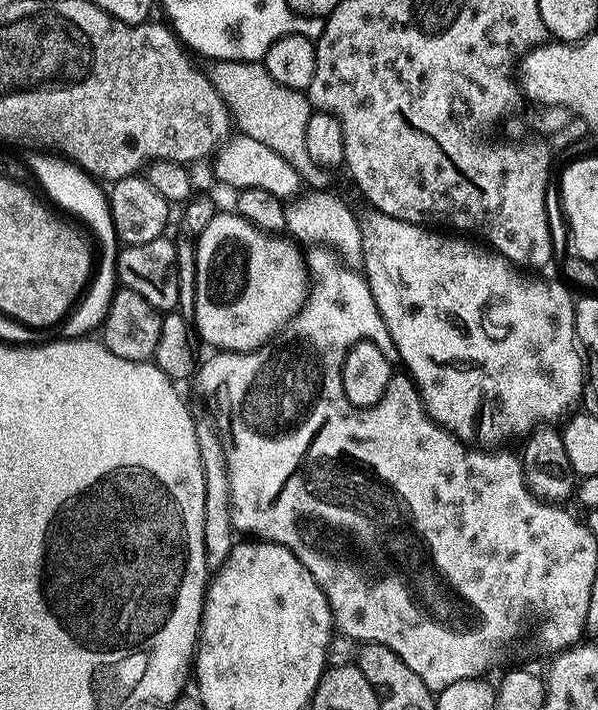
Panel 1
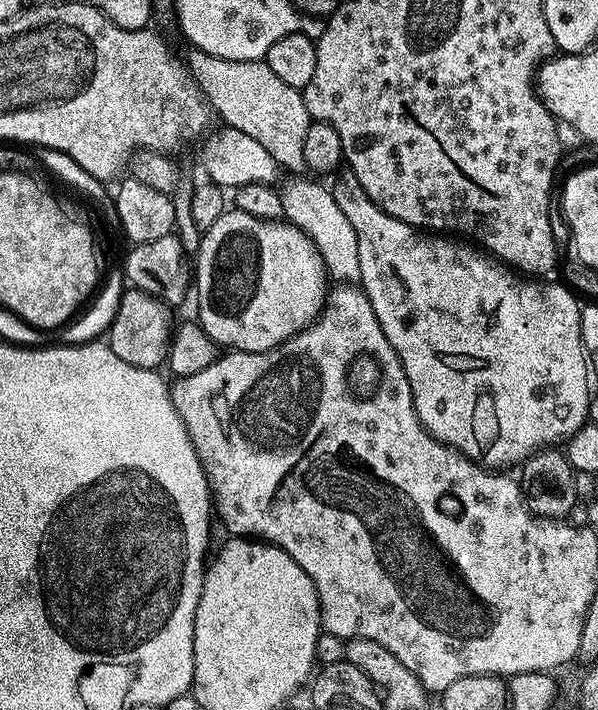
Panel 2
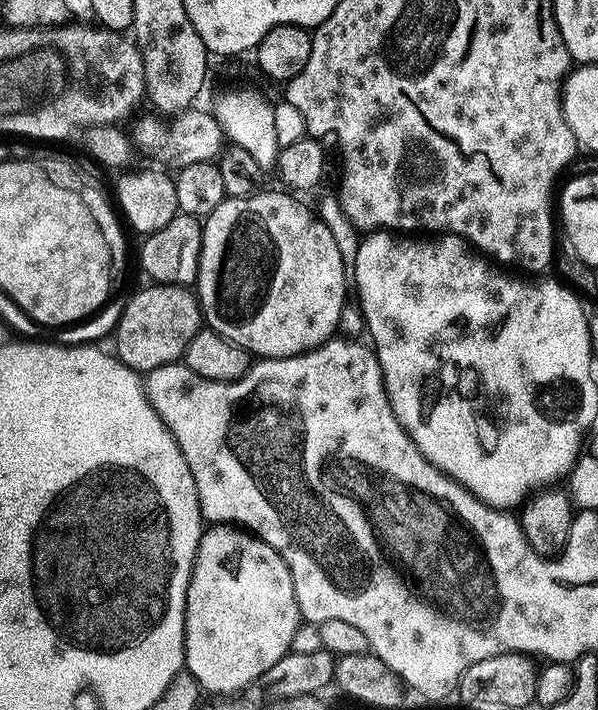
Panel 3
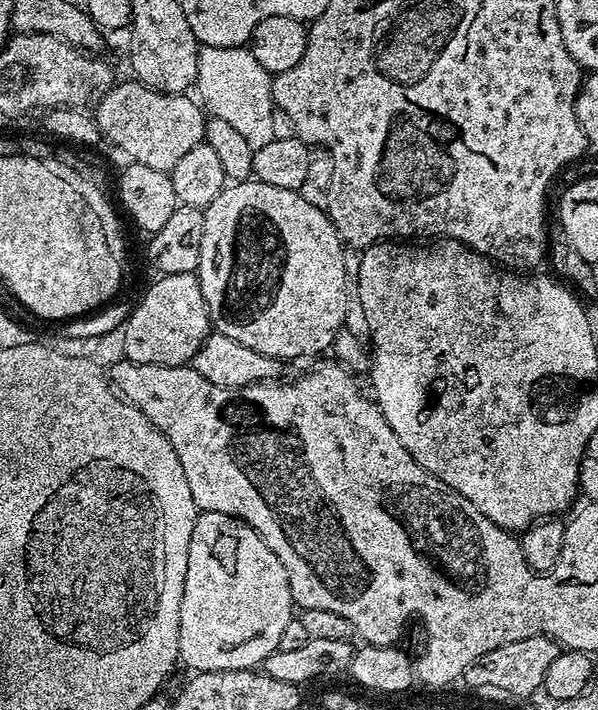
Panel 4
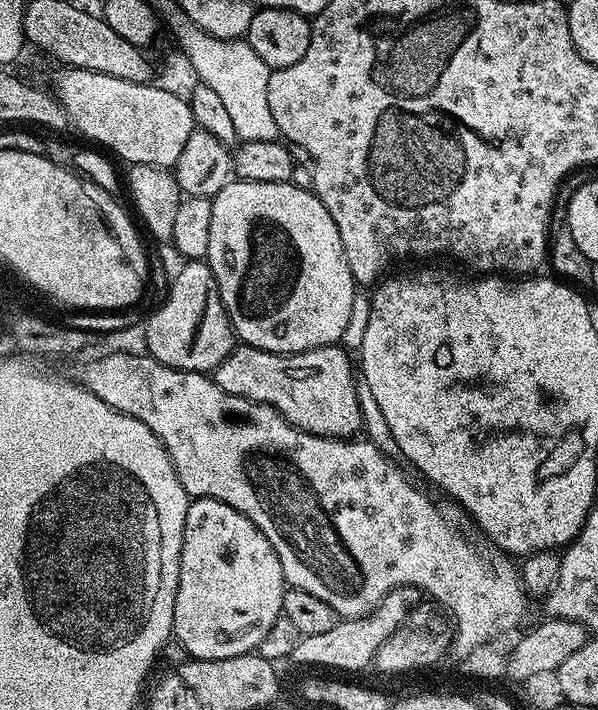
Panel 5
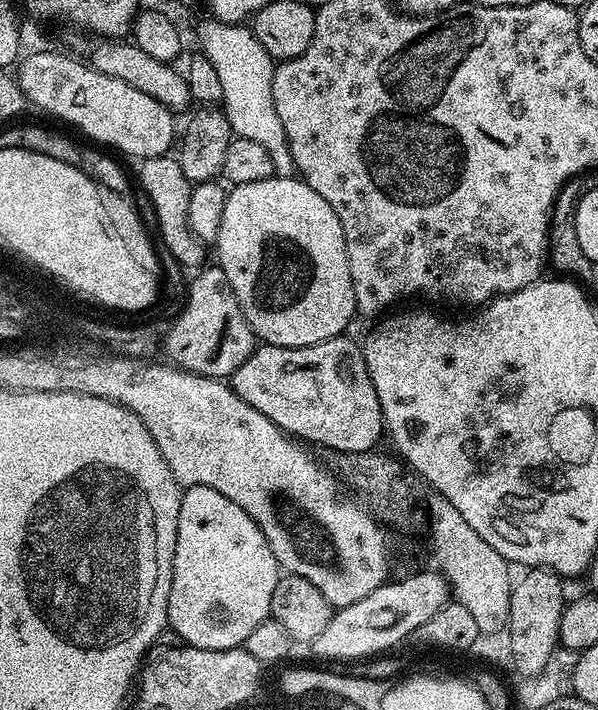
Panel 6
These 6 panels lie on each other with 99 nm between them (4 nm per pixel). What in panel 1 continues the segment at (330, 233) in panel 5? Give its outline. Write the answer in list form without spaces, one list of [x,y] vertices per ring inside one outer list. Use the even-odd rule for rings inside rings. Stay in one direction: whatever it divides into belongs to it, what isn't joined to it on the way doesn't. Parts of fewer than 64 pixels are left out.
[[[220,210],[210,226],[198,234],[194,245],[194,332],[212,350],[252,352],[277,335],[304,305],[310,277],[303,253],[291,239],[261,232],[235,211]]]

